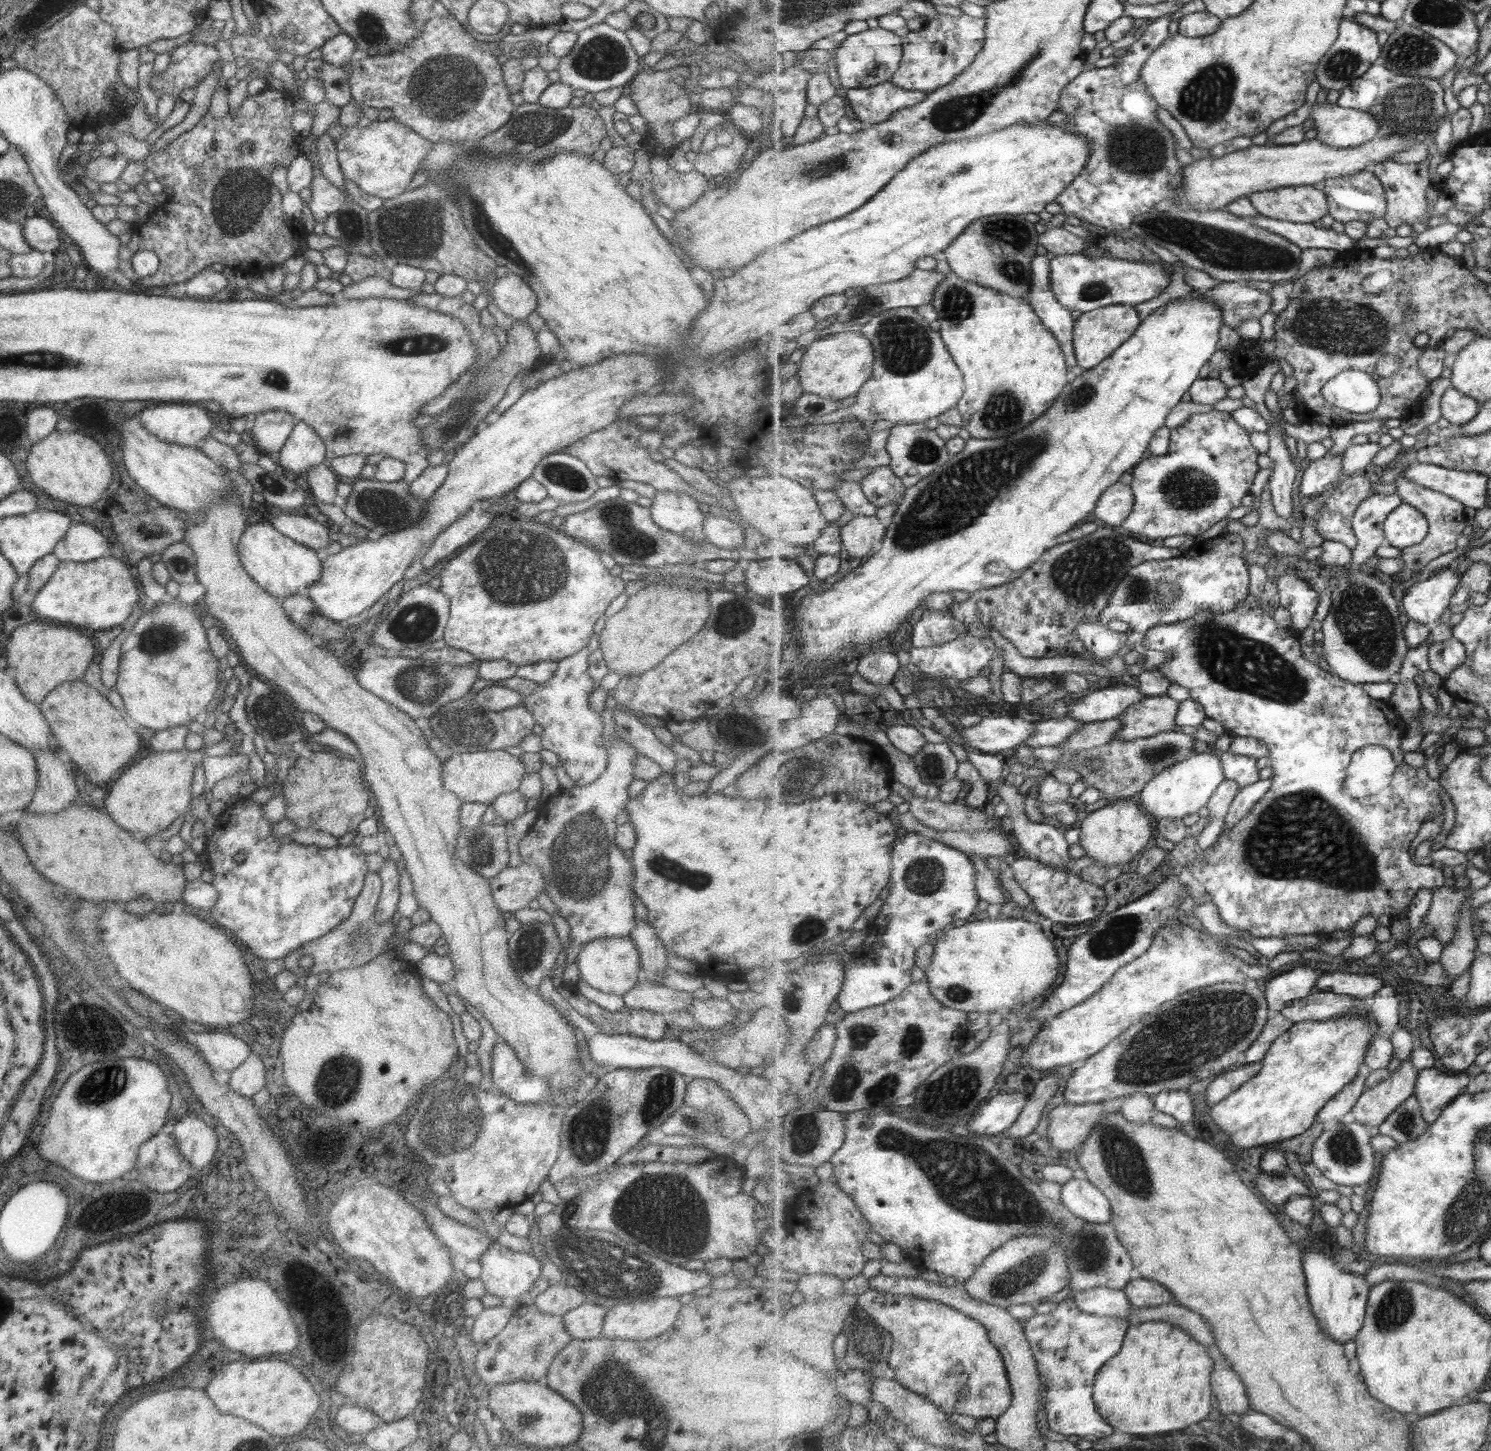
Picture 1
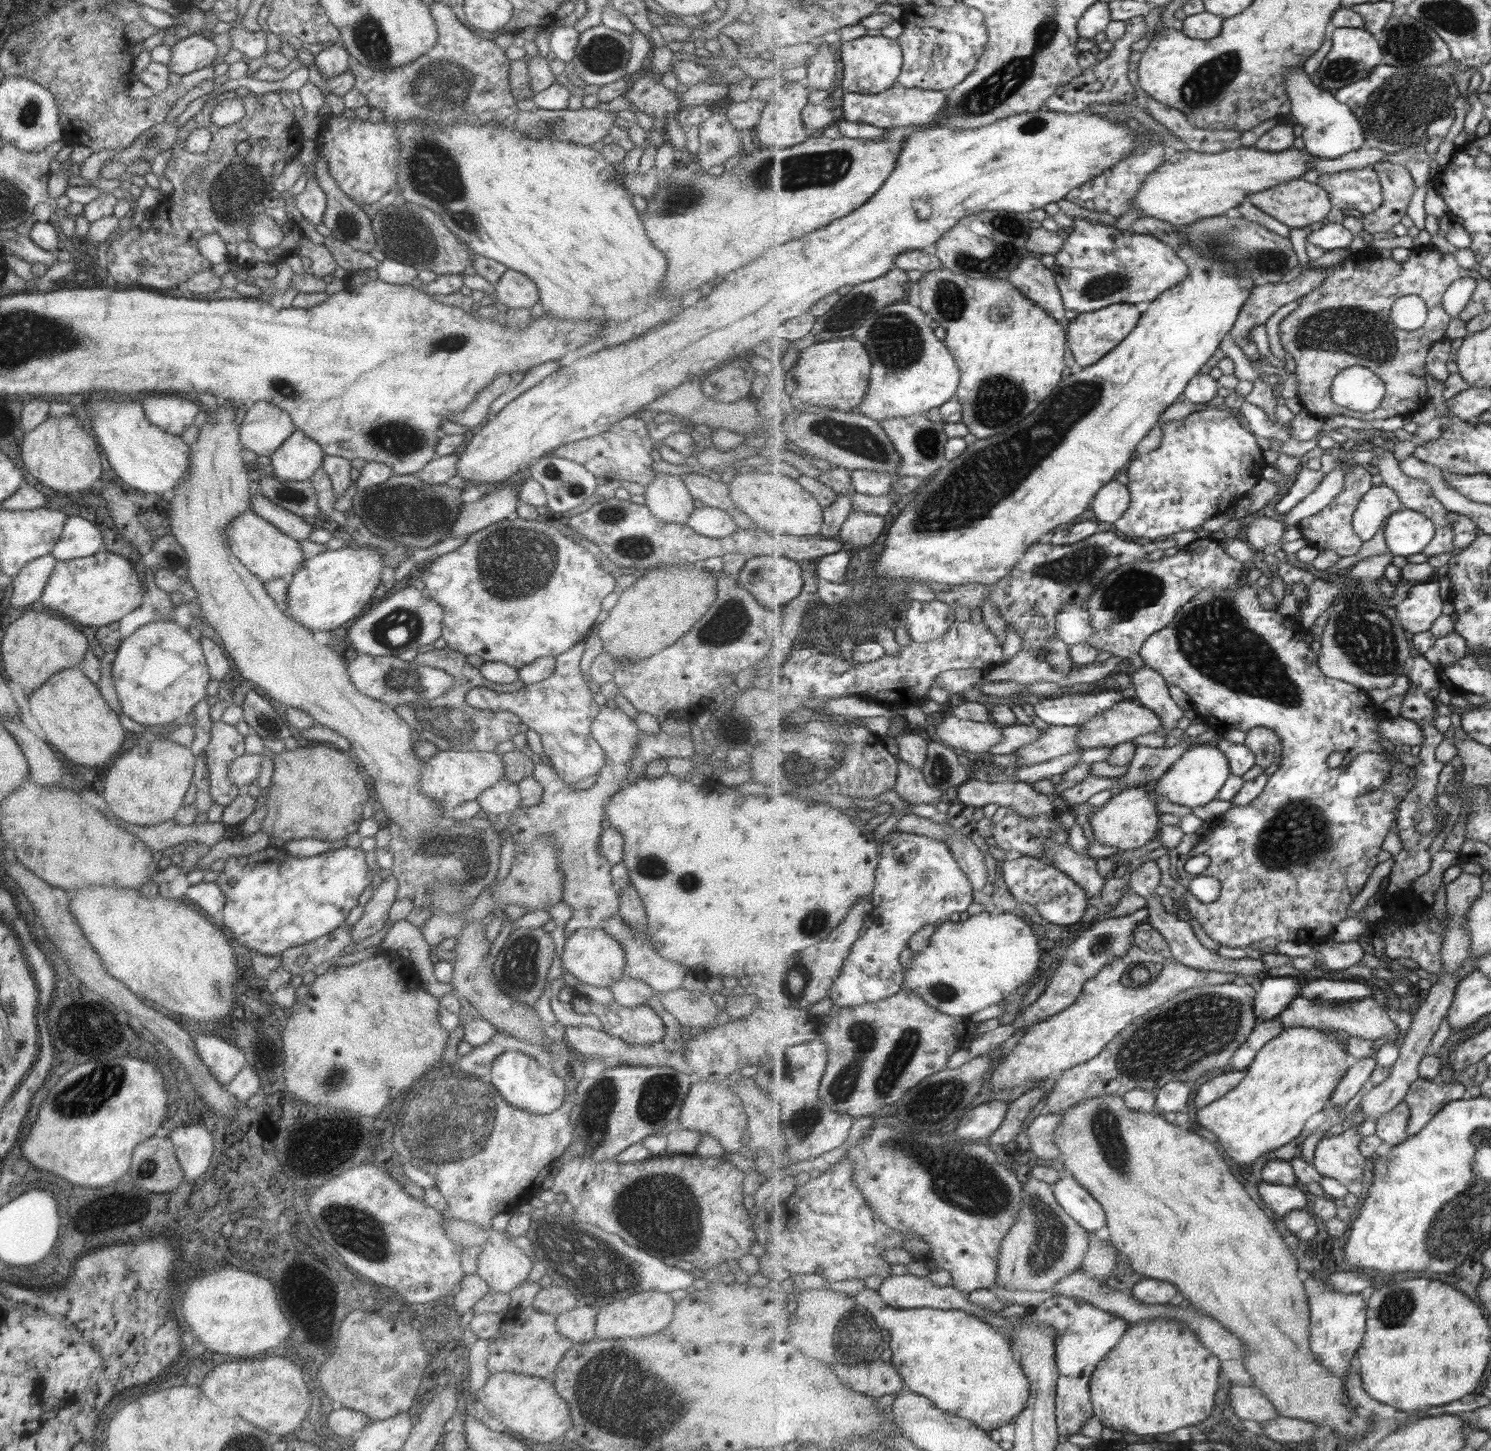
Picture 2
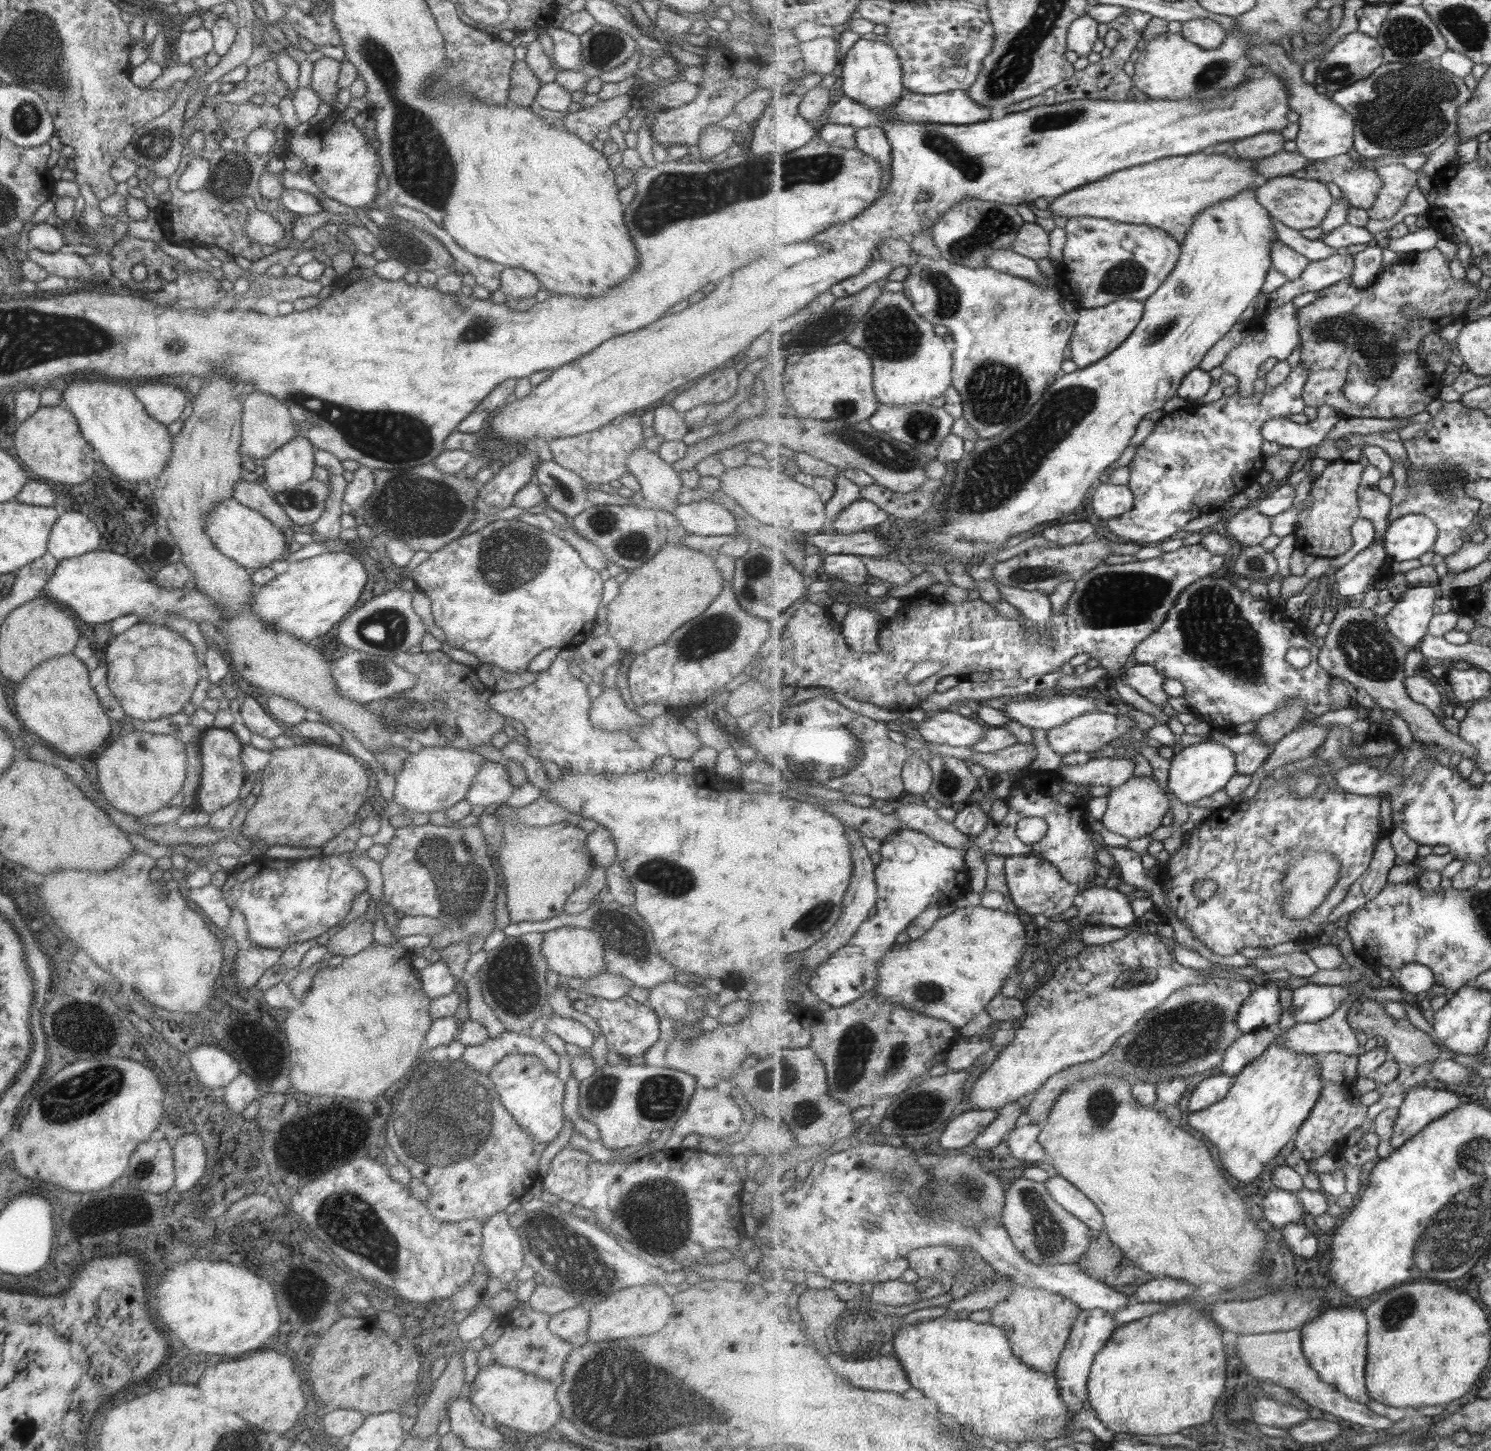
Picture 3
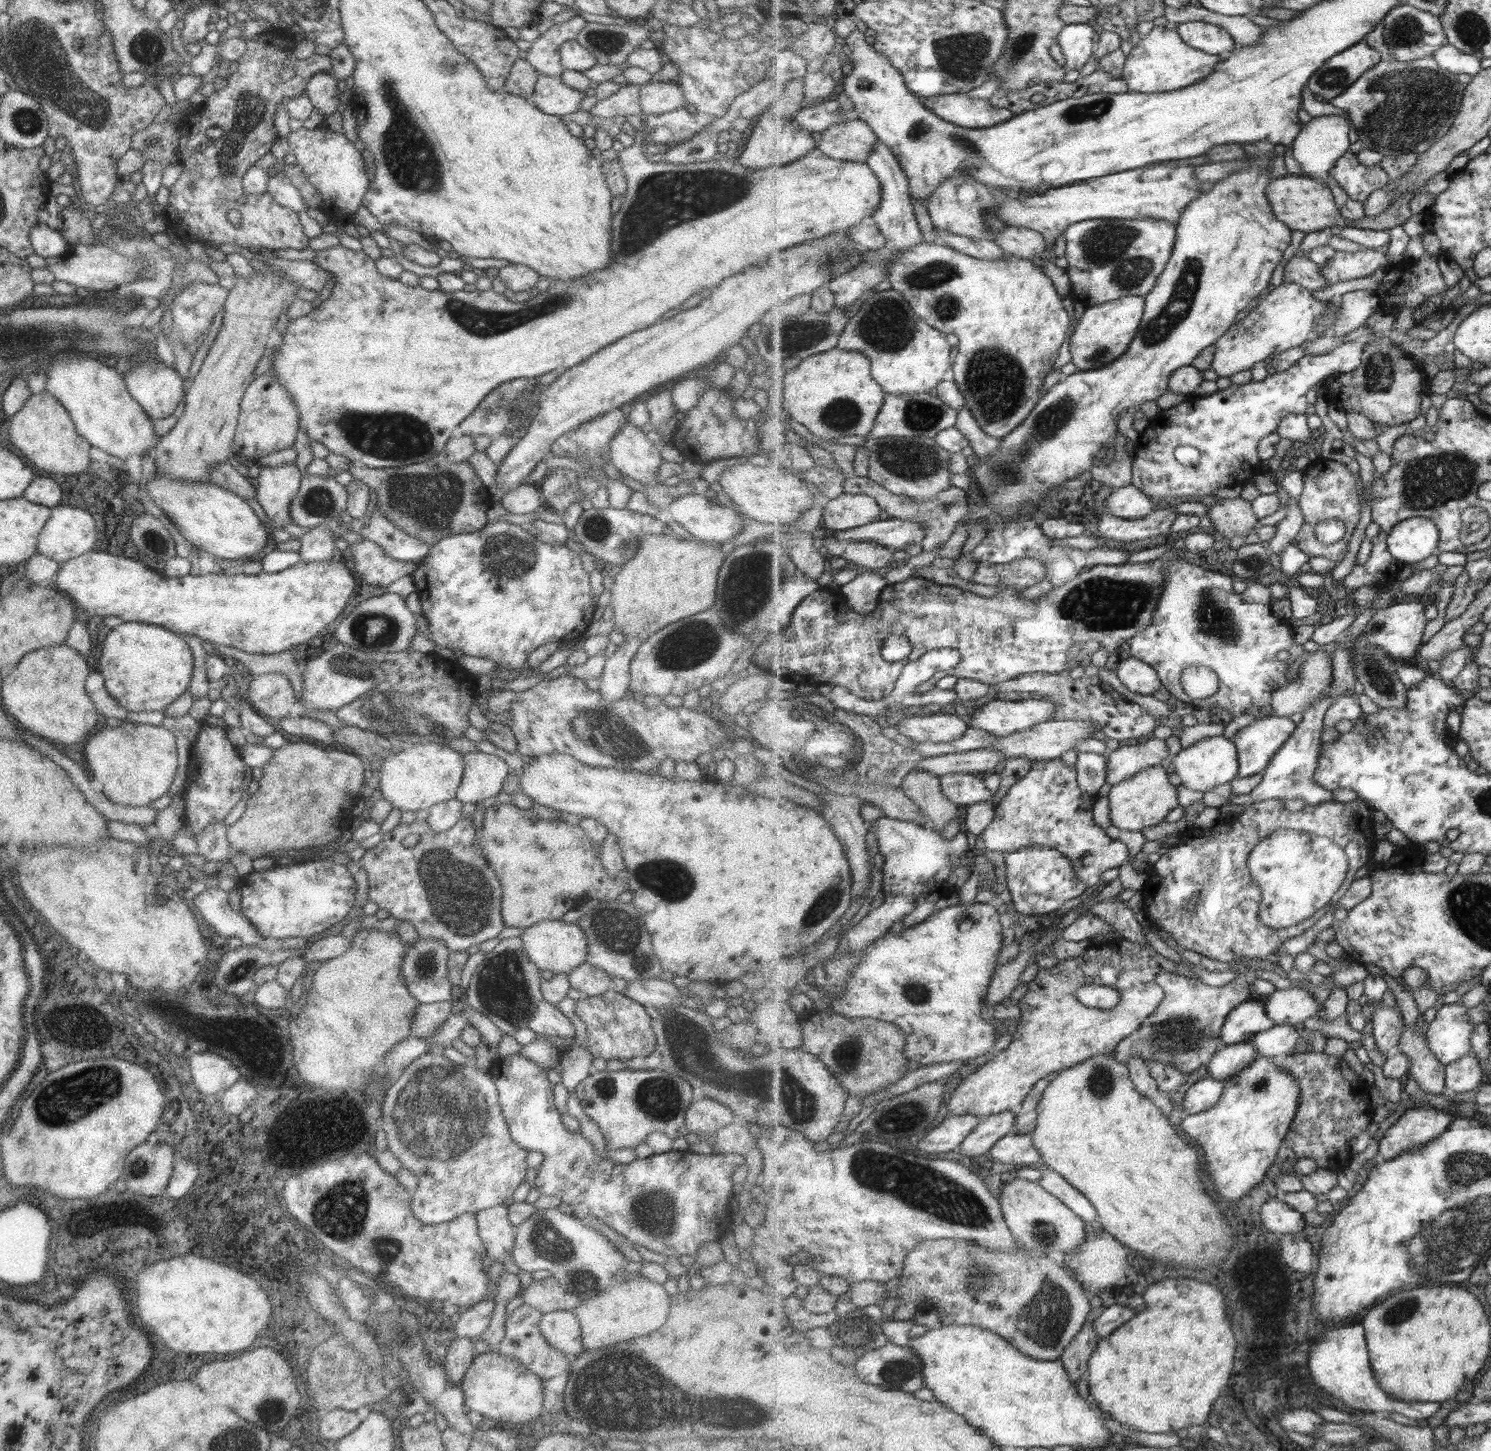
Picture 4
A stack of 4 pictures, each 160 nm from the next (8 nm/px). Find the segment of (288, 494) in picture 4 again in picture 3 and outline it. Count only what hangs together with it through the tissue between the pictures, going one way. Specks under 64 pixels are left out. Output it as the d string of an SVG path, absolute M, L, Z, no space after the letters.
M295 437L263 459L262 467L264 474L260 482L267 488L272 498L274 498L278 492L295 488L299 484L312 479L313 468L315 466L313 458L314 450L312 444L309 444L309 440L302 437Z

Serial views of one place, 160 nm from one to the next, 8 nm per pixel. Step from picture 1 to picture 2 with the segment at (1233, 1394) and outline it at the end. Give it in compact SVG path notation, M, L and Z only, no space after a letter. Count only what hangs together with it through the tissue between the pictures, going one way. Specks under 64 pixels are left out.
M1232 1383L1229 1396L1231 1407L1240 1419L1262 1423L1281 1417L1277 1412L1277 1407L1259 1388Z

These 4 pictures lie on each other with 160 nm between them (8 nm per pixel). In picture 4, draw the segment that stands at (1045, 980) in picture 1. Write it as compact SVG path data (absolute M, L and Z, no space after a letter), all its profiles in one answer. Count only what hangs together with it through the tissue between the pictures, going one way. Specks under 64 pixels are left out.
M997 902L959 903L938 910L927 921L904 927L898 934L889 932L867 947L859 965L852 969L850 980L846 980L848 988L842 988L838 996L829 996L831 1007L847 1018L875 1018L897 1024L908 1037L905 1052L909 1060L922 1065L965 1062L985 1056L994 1049L995 1040L1002 1032L1000 1024L983 1020L981 1010L998 968L1003 939L1003 924L1001 914L997 912Z

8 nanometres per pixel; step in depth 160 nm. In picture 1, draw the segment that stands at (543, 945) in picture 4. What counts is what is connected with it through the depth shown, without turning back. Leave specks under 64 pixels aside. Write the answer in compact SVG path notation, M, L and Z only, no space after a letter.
M628 937L598 938L586 942L575 959L579 978L591 988L605 994L622 996L639 981L639 958L633 941Z

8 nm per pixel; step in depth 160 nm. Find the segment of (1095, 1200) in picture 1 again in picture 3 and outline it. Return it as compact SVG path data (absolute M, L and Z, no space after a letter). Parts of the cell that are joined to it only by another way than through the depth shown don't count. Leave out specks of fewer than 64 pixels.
M1061 1175L1047 1179L1045 1182L1052 1193L1052 1197L1077 1218L1085 1221L1092 1230L1105 1230L1103 1213L1080 1188Z

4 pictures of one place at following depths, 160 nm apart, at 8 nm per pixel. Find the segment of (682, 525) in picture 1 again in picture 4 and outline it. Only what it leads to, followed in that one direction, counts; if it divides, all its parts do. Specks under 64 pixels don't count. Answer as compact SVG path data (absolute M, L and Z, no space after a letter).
M628 420L607 445L609 464L621 475L648 486L657 477L661 462L659 448L649 442L639 427Z

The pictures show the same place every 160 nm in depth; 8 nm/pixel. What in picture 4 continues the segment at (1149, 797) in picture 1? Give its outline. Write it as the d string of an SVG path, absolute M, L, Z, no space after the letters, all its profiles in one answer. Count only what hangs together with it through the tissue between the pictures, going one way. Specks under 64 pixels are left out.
M1215 736L1200 740L1181 750L1175 760L1174 773L1180 777L1180 784L1195 792L1209 792L1218 786L1231 783L1240 775L1240 759L1237 745L1233 739L1225 736Z

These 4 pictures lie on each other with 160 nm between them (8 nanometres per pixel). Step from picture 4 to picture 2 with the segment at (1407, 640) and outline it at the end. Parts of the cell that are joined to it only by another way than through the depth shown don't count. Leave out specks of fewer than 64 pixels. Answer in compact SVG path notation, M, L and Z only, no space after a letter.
M1439 581L1416 583L1405 588L1406 595L1395 603L1400 624L1411 634L1430 631L1443 615L1445 604L1445 599L1439 594Z

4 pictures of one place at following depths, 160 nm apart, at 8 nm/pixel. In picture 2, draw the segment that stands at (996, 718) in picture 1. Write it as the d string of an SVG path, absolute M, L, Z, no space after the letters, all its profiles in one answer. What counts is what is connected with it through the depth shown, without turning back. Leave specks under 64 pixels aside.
M950 713L943 721L927 731L934 740L945 743L951 748L960 748L967 752L990 752L1004 739L1004 727L994 720L975 722L961 720Z

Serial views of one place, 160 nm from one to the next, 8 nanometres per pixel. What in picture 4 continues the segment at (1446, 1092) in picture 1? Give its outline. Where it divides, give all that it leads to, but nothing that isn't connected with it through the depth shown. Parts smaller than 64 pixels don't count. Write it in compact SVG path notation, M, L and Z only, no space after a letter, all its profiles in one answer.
M1417 1106L1407 1109L1384 1133L1379 1141L1384 1160L1395 1160L1397 1156L1429 1141L1449 1130L1453 1116L1449 1112Z

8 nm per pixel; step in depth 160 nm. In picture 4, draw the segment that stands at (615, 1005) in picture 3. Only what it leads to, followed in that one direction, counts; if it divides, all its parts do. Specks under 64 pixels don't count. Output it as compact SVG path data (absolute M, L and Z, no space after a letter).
M614 990L607 991L604 994L599 994L597 996L591 996L591 997L584 997L577 999L575 1001L575 1007L573 1012L576 1014L576 1016L583 1022L586 1029L586 1039L585 1043L583 1044L583 1047L579 1045L575 1045L574 1047L581 1047L582 1049L587 1049L588 1053L590 1054L591 1058L600 1058L604 1061L606 1060L621 1060L625 1061L627 1059L635 1058L636 1056L647 1056L651 1051L655 1050L656 1047L656 1041L655 1036L651 1030L651 1026L649 1023L651 1023L651 1020L648 1014L645 1012L644 1006L641 1006L638 1002L635 1002L634 1000L631 1000L630 998L627 998L623 993L616 993Z

